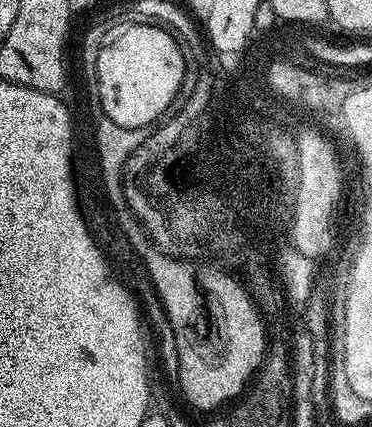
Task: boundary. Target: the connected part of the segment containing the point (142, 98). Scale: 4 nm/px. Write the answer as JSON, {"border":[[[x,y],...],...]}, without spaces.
{"border":[[[137,25],[129,30],[121,29],[108,46],[101,48],[94,75],[95,93],[104,109],[104,117],[114,124],[134,129],[159,122],[180,93],[184,80],[181,43],[158,25]]]}

